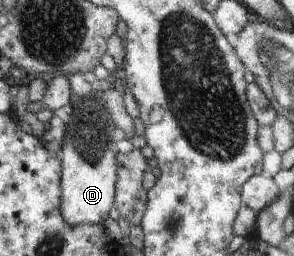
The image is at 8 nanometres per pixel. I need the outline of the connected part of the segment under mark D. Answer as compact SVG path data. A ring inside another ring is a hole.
M95 91L85 97L73 97L73 122L67 124L63 136L61 211L66 223L75 225L94 225L107 220L113 202L117 199L119 156L115 142L120 139L115 119L110 115L106 103L102 99L105 91Z

